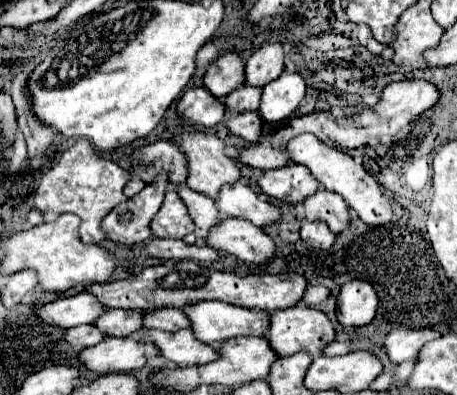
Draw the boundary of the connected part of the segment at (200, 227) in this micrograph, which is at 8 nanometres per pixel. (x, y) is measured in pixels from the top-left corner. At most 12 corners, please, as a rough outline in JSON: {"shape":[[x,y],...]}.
{"shape":[[179,185],[197,239],[207,239],[221,219],[215,201]]}

